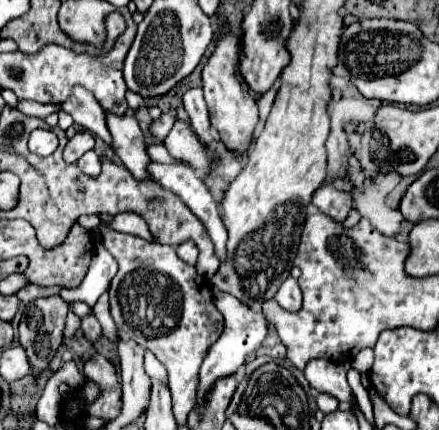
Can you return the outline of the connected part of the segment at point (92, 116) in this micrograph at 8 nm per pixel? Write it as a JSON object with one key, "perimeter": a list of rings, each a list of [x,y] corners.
{"perimeter":[[[74,87],[70,99],[62,103],[62,109],[74,117],[76,125],[82,125],[84,129],[110,143],[110,133],[104,123],[104,109],[94,99],[94,95],[90,95],[90,91],[86,91],[84,87]]]}

